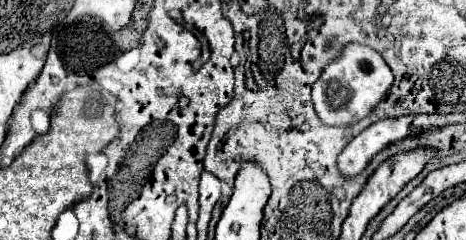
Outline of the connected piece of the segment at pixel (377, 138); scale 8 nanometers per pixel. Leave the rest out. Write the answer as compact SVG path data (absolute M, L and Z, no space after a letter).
M418 115L418 117L398 117L398 119L382 119L378 123L374 123L372 127L368 127L364 133L360 133L358 137L354 137L350 141L350 145L340 153L338 157L338 171L342 177L346 179L354 179L358 177L366 165L380 153L384 151L388 145L392 143L398 143L410 135L418 135L418 133L424 133L424 131L430 131L434 127L446 127L448 125L448 115Z

